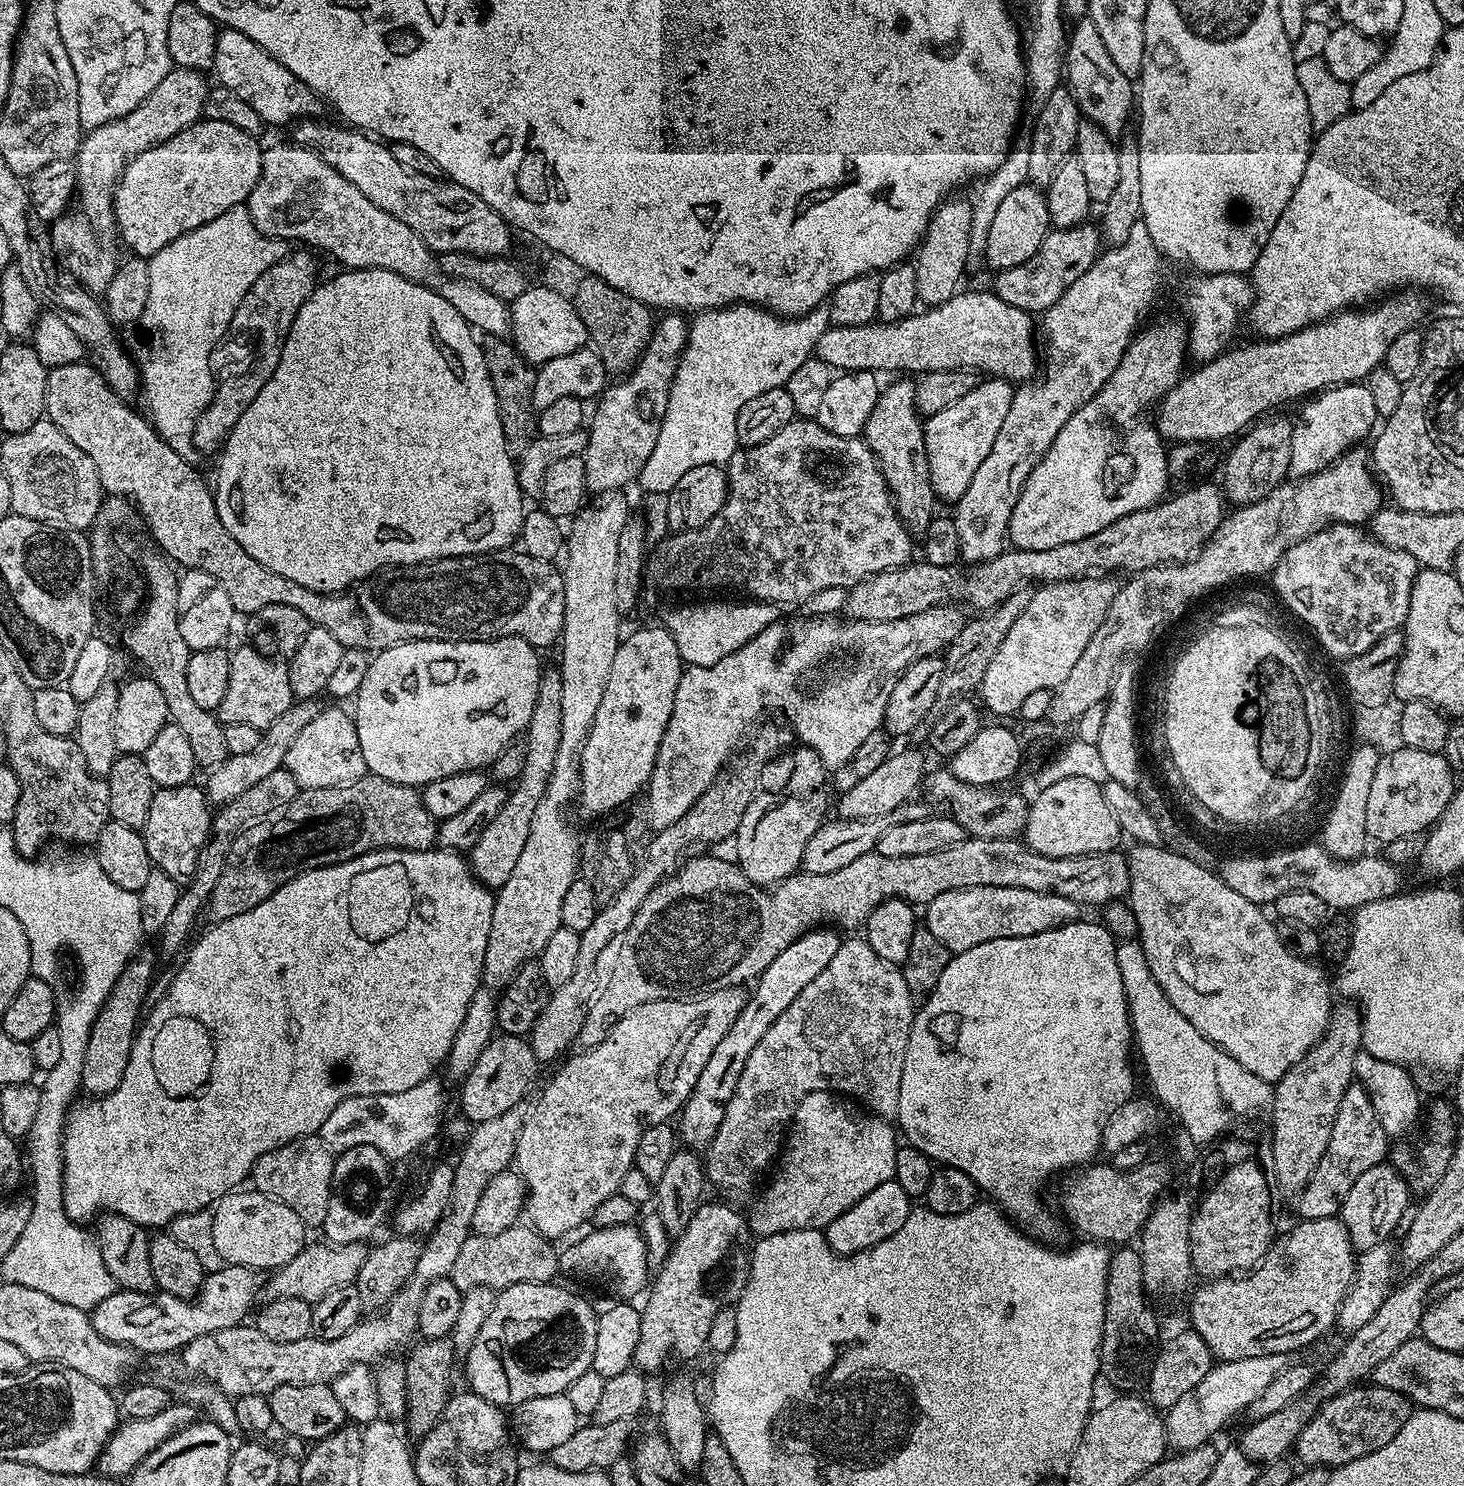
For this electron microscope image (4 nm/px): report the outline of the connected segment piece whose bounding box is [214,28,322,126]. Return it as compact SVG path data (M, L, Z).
M233 28L225 29L216 37L215 72L220 79L217 81L223 87L234 90L238 98L250 102L250 106L258 110L258 114L268 126L288 123L291 125L293 122L315 117L319 113L316 111L322 107L320 97L310 90L310 86L306 86L306 82L294 78L294 74L290 74L290 70L286 70L282 62L266 54L266 50L258 46L258 42L250 42L246 34Z

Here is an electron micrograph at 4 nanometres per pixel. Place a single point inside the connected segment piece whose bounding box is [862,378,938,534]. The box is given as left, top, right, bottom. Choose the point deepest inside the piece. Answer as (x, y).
(894, 432)

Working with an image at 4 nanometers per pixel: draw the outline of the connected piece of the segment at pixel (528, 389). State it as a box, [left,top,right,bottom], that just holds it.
[482,338,538,458]

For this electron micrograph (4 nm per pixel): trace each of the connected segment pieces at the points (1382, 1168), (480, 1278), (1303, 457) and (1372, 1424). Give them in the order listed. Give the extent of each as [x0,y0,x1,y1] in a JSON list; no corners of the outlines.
[[1338,1162,1410,1250],[450,1226,558,1293],[1288,382,1378,478],[1294,1386,1414,1470]]

